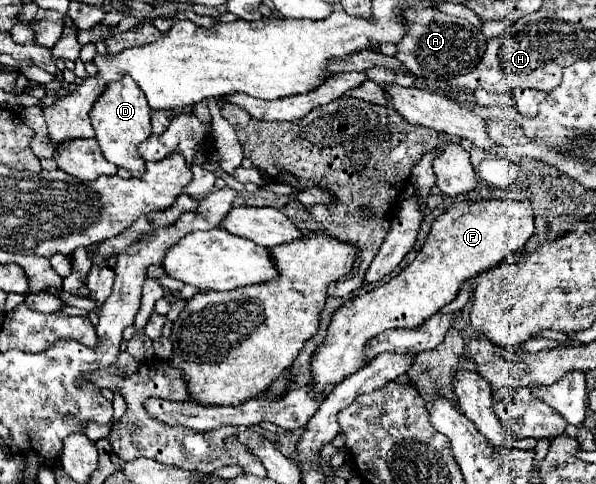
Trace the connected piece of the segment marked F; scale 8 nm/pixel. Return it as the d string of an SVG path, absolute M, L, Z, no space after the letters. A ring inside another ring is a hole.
M495 198L493 200L479 200L479 202L463 200L463 202L455 202L453 206L449 206L433 222L423 250L399 276L391 278L387 284L383 284L367 294L355 296L343 308L335 310L331 324L329 324L329 330L327 330L327 336L319 344L317 352L313 354L313 362L311 362L315 392L325 390L325 386L339 384L349 374L357 372L365 364L365 342L371 336L377 336L379 332L389 330L389 328L415 328L415 326L419 326L423 320L437 314L445 304L455 300L457 292L461 290L461 286L467 280L475 278L485 268L493 268L503 258L507 258L515 250L523 248L525 242L533 236L533 230L535 230L533 220L535 220L535 212L533 212L533 206L529 200L495 200Z

